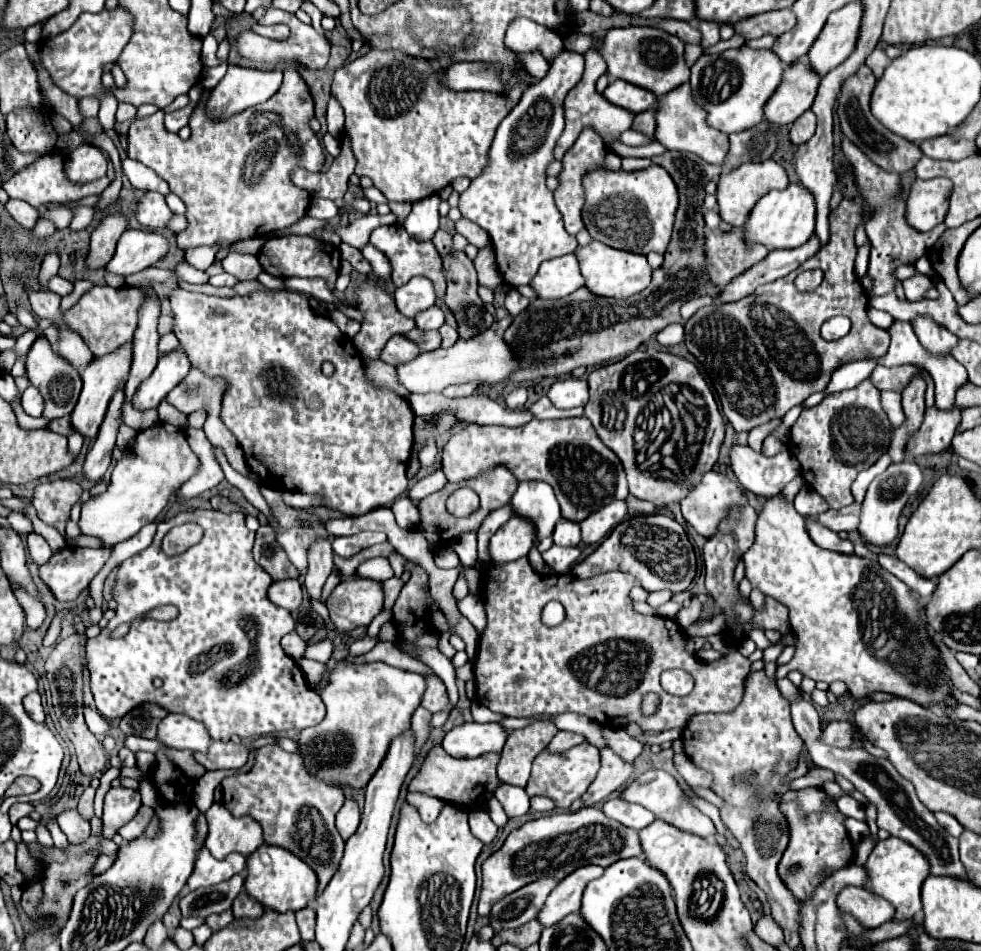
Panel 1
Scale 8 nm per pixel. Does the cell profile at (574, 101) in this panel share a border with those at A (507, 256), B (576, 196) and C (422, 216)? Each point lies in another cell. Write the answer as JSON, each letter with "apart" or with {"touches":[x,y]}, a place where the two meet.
{"A":{"touches":[563,117]},"B":{"touches":[578,136]},"C":"apart"}

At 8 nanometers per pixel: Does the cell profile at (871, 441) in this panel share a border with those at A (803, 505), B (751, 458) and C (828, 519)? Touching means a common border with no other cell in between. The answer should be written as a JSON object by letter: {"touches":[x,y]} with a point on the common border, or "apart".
{"A":{"touches":[818,493]},"B":{"touches":[796,458]},"C":{"touches":[840,508]}}

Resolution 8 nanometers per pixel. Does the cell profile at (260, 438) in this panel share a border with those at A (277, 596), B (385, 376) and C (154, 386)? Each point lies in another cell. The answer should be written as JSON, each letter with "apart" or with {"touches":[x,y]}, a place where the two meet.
{"A":"apart","B":{"touches":[380,385]},"C":{"touches":[186,356]}}

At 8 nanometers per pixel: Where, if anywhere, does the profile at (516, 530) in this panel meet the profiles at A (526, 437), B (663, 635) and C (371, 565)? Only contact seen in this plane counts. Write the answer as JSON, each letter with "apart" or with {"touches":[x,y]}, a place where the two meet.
{"A":"apart","B":{"touches":[508,561]},"C":"apart"}

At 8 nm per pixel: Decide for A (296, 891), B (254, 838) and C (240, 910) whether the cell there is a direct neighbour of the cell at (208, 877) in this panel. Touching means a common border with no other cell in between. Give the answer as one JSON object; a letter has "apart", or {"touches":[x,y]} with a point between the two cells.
{"A":{"touches":[245,866]},"B":{"touches":[225,856]},"C":"apart"}

